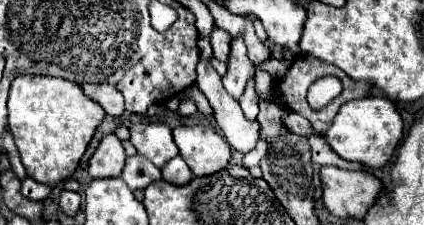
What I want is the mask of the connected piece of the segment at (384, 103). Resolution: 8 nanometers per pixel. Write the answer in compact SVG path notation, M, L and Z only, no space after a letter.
M362 97L350 103L344 103L338 111L338 117L324 133L316 133L309 121L295 112L289 112L283 119L284 124L292 133L307 138L314 134L320 135L328 141L332 151L338 153L342 159L358 161L370 169L384 167L386 163L390 163L402 139L402 117L396 111L394 103L386 97Z

